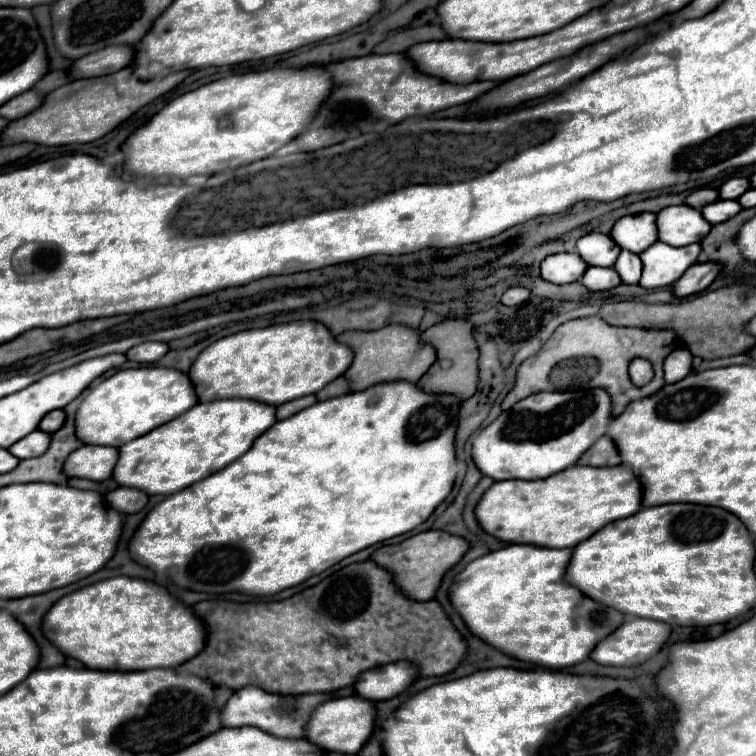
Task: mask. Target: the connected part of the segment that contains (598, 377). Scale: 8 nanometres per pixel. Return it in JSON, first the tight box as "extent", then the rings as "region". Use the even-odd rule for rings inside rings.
{"extent":[502,314,680,416],"region":[[[598,314],[588,318],[568,320],[556,328],[548,342],[532,358],[524,360],[518,368],[516,384],[502,402],[502,410],[512,408],[516,402],[524,400],[530,394],[544,390],[570,390],[574,384],[588,388],[604,388],[612,398],[612,414],[620,416],[630,402],[652,396],[664,386],[662,364],[666,356],[680,346],[680,336],[674,330],[644,330],[644,328],[618,328],[610,326]],[[634,358],[646,358],[654,366],[654,378],[648,386],[636,388],[628,376],[628,364]]]}

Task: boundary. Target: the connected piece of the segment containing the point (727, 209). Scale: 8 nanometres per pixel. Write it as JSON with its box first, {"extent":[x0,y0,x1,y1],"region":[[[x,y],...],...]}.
{"extent":[702,200,742,224],"region":[[[718,200],[714,204],[704,206],[702,214],[710,224],[722,224],[722,222],[734,218],[740,210],[742,210],[742,206],[738,200]]]}

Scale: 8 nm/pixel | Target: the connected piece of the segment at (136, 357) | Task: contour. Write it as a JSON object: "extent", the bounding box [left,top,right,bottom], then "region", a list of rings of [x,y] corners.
{"extent":[126,342,168,364],"region":[[[142,342],[134,348],[130,348],[126,352],[126,358],[128,360],[134,360],[134,362],[140,362],[140,364],[154,364],[158,362],[166,352],[168,352],[168,344],[166,342]]]}

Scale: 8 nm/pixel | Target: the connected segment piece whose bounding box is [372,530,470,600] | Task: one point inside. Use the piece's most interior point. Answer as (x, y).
(419, 563)

